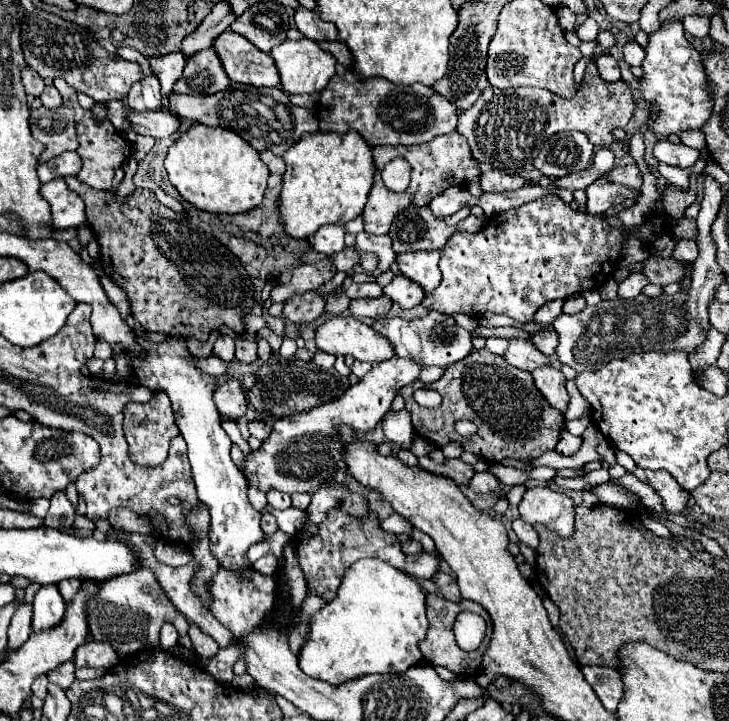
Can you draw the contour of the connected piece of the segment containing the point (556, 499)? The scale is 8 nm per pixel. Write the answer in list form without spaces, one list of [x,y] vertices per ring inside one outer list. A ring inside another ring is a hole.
[[[548,486],[528,488],[520,506],[520,518],[528,524],[542,524],[554,530],[562,538],[574,534],[574,504],[564,492],[552,490]]]

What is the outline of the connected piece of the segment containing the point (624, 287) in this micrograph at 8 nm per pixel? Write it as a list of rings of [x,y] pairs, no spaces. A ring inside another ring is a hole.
[[[632,272],[622,284],[620,284],[620,290],[618,290],[618,296],[620,298],[636,298],[642,294],[642,290],[646,288],[648,280],[642,272]]]

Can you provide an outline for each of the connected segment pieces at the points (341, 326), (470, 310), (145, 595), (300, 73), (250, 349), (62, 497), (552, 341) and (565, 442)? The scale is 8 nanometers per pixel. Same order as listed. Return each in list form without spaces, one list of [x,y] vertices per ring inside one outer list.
[[[334,316],[320,324],[316,330],[316,346],[322,352],[354,356],[362,362],[384,362],[394,356],[390,342],[354,316]]]
[[[546,196],[542,200],[528,202],[520,208],[494,214],[486,220],[484,228],[476,234],[458,232],[442,248],[440,270],[442,282],[440,286],[422,300],[422,306],[428,310],[438,310],[442,314],[462,312],[472,318],[484,312],[506,314],[518,322],[530,322],[540,306],[552,302],[556,298],[566,300],[570,296],[578,296],[586,290],[602,288],[612,272],[616,260],[626,252],[630,236],[638,236],[638,240],[646,246],[652,246],[662,234],[670,234],[670,218],[662,212],[654,212],[644,224],[636,228],[612,228],[608,226],[604,216],[586,216],[586,212],[572,210],[562,198]]]
[[[140,566],[130,574],[104,580],[100,592],[94,596],[94,600],[90,600],[86,610],[90,636],[94,640],[110,642],[120,658],[140,652],[142,648],[158,648],[158,634],[166,622],[174,624],[180,636],[188,634],[188,618],[172,604],[156,574],[146,566]]]
[[[302,38],[302,40],[286,40],[280,46],[276,46],[270,56],[274,58],[278,72],[280,72],[280,80],[282,86],[288,94],[312,94],[312,92],[320,92],[322,88],[326,88],[326,84],[330,82],[330,78],[336,72],[336,60],[334,56],[330,56],[330,52],[322,50],[314,40]]]
[[[236,334],[236,358],[240,362],[254,362],[258,358],[256,342],[248,342],[244,334]]]
[[[62,490],[54,492],[54,496],[50,498],[50,510],[44,518],[44,526],[56,530],[70,530],[72,522],[74,522],[74,506],[70,504],[70,500]]]
[[[544,330],[544,332],[538,332],[538,334],[532,334],[530,336],[530,342],[546,356],[552,356],[554,354],[554,348],[558,344],[558,336],[554,330]]]
[[[562,430],[562,434],[560,434],[560,442],[558,442],[558,452],[564,454],[564,456],[574,454],[574,452],[580,448],[580,444],[582,444],[582,438],[572,436],[568,430]]]

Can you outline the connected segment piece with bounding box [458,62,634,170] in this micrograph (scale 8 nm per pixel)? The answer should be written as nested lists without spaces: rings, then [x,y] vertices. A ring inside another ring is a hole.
[[[588,62],[580,90],[570,98],[558,98],[552,92],[540,88],[508,88],[498,90],[488,86],[480,92],[480,98],[458,118],[458,132],[468,140],[472,156],[490,164],[492,168],[516,170],[532,164],[538,156],[538,146],[544,144],[552,134],[578,130],[584,132],[590,142],[598,148],[614,142],[612,130],[628,124],[634,112],[632,90],[622,82],[606,84],[596,70],[594,62]]]

